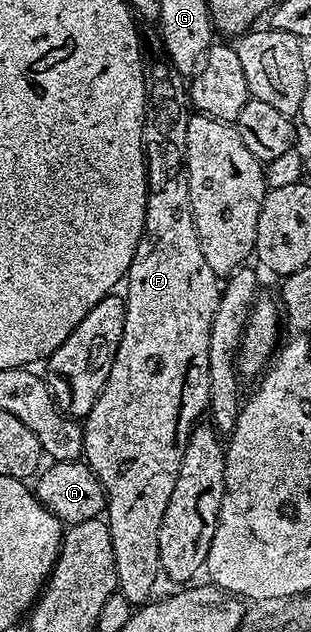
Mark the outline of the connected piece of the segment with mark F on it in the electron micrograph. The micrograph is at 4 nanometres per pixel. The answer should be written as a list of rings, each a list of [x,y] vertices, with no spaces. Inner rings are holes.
[[[165,56],[149,58],[146,70],[146,122],[142,124],[142,147],[146,159],[146,214],[144,215],[144,231],[140,235],[140,243],[136,243],[136,255],[132,255],[132,263],[124,278],[124,335],[120,335],[120,347],[114,356],[112,367],[108,371],[108,379],[92,407],[92,411],[84,418],[82,425],[82,457],[91,471],[100,479],[102,490],[106,492],[106,511],[104,520],[110,526],[112,535],[112,555],[116,559],[117,592],[132,607],[141,607],[155,596],[154,584],[160,578],[160,523],[164,519],[164,507],[168,507],[168,499],[172,499],[172,487],[176,487],[176,475],[180,471],[180,459],[184,459],[184,447],[188,443],[194,426],[199,424],[198,417],[207,412],[210,404],[208,395],[208,339],[212,331],[212,319],[218,306],[220,296],[220,278],[208,267],[204,259],[204,251],[200,251],[200,239],[196,235],[194,216],[190,210],[190,184],[186,174],[186,120],[188,117],[188,85],[183,74],[175,69],[173,63]]]

